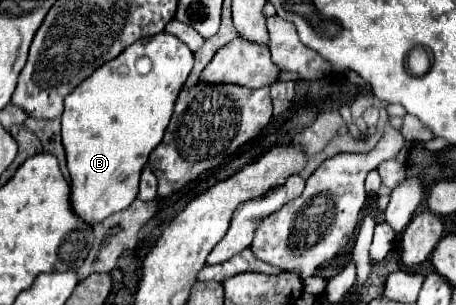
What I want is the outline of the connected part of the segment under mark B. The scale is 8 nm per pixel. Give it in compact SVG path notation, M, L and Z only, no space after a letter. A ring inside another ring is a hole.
M161 32L155 36L147 36L147 40L137 40L135 44L131 44L127 52L121 52L119 58L95 70L83 84L79 84L79 88L75 88L65 98L61 134L67 154L67 168L71 174L71 204L75 214L79 214L89 224L95 224L111 216L113 212L127 208L137 198L141 170L145 168L151 150L163 140L165 128L173 114L173 104L191 68L193 52L187 48L187 44L167 32Z

